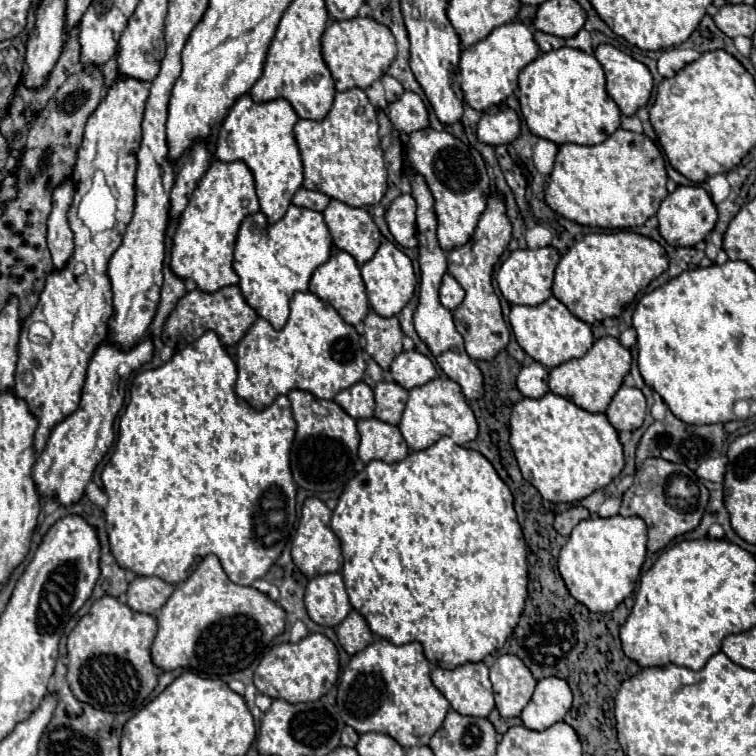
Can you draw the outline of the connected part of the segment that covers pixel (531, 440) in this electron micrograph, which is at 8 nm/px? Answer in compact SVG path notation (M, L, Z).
M547 392L543 398L523 398L513 406L511 412L511 446L519 462L521 474L531 482L545 500L549 502L579 502L599 488L605 488L613 478L617 478L625 466L623 446L619 442L617 430L609 424L605 414L593 414L571 400Z

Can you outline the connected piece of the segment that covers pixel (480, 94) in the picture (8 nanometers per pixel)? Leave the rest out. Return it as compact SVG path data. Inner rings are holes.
M507 22L497 26L487 38L465 48L459 64L459 84L465 94L465 102L475 110L487 110L501 104L517 88L519 72L539 56L539 46L533 32L523 22Z

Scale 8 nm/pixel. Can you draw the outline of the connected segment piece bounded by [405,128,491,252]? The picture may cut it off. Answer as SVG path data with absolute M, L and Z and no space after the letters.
M433 128L411 132L405 154L409 168L425 178L425 184L435 200L433 212L437 216L437 238L441 248L447 252L459 248L461 244L465 244L465 240L469 240L469 236L473 236L473 228L477 226L477 220L485 210L491 190L489 174L485 170L481 154L453 134L445 130L437 132Z

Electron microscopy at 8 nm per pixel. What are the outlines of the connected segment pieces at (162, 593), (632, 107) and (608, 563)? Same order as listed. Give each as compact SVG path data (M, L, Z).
M137 576L127 590L127 604L135 612L155 614L173 594L173 584L157 576Z
M599 44L595 50L595 58L601 62L601 66L605 70L607 92L617 102L617 106L621 108L623 114L635 114L641 106L645 106L649 102L651 90L653 90L653 76L645 64L637 62L635 58L631 58L629 54L621 52L619 48L615 48L611 44Z
M609 516L609 518L587 518L581 520L567 544L561 548L561 556L559 556L559 572L571 592L571 596L585 604L591 612L611 612L615 610L627 596L631 596L631 592L635 590L635 582L639 580L641 574L641 566L645 562L645 554L647 554L647 526L639 516Z

